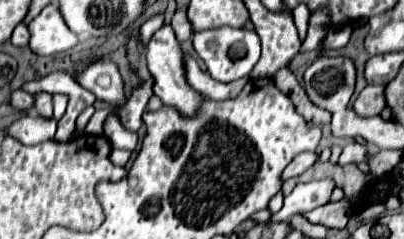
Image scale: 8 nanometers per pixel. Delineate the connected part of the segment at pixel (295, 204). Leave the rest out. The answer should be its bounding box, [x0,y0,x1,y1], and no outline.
[270,179,334,223]

